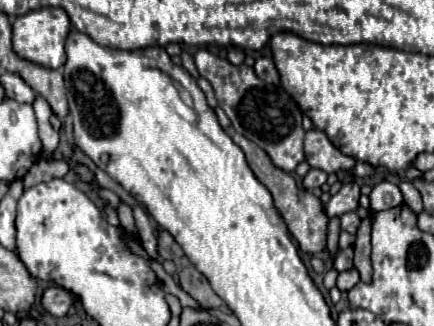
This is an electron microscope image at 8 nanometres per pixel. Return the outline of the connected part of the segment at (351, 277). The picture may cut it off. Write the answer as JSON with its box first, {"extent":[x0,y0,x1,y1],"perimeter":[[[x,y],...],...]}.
{"extent":[336,269,360,291],"perimeter":[[[350,269],[350,271],[344,271],[344,273],[340,273],[340,275],[338,275],[336,287],[338,287],[340,291],[348,291],[348,289],[352,289],[358,281],[360,281],[358,271],[356,271],[356,269]]]}

